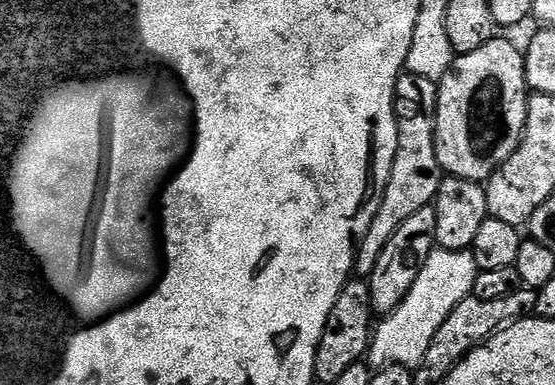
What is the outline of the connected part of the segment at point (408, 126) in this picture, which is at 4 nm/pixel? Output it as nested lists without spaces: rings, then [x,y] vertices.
[[[404,71],[397,79],[395,96],[398,104],[408,105],[415,114],[412,117],[405,117],[405,115],[399,117],[399,142],[397,155],[393,159],[393,171],[381,190],[379,209],[374,217],[366,222],[365,232],[357,245],[354,272],[360,278],[370,278],[373,267],[377,263],[377,255],[381,255],[385,243],[389,243],[393,231],[397,231],[397,227],[401,227],[401,223],[405,223],[409,215],[417,215],[417,211],[428,208],[435,200],[439,190],[441,170],[435,150],[435,122],[428,115],[434,114],[436,92],[436,82],[425,79],[421,75]]]

